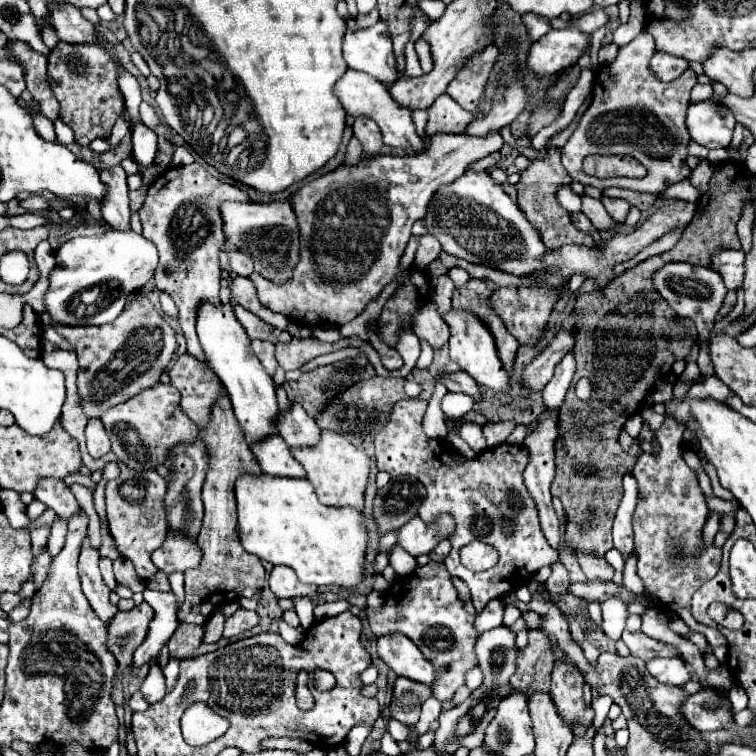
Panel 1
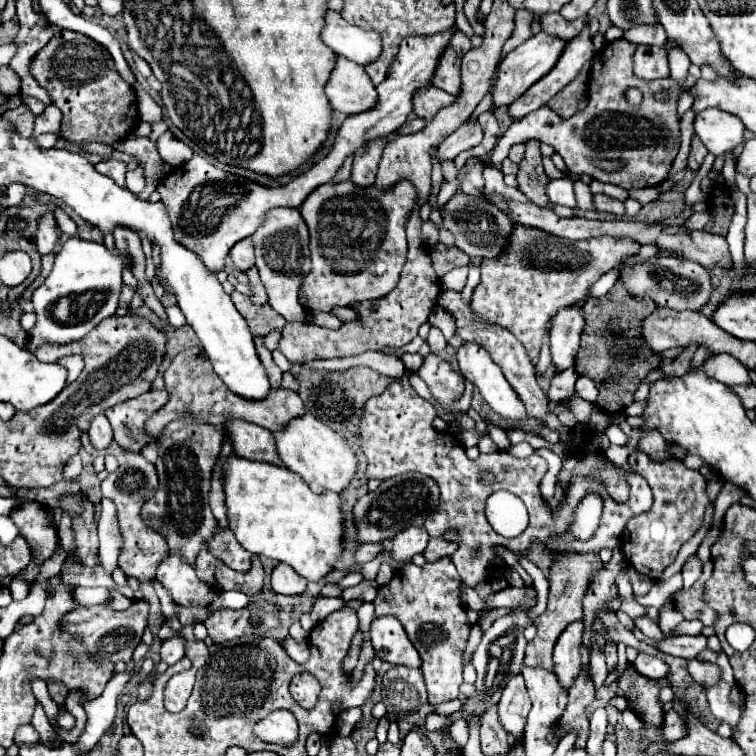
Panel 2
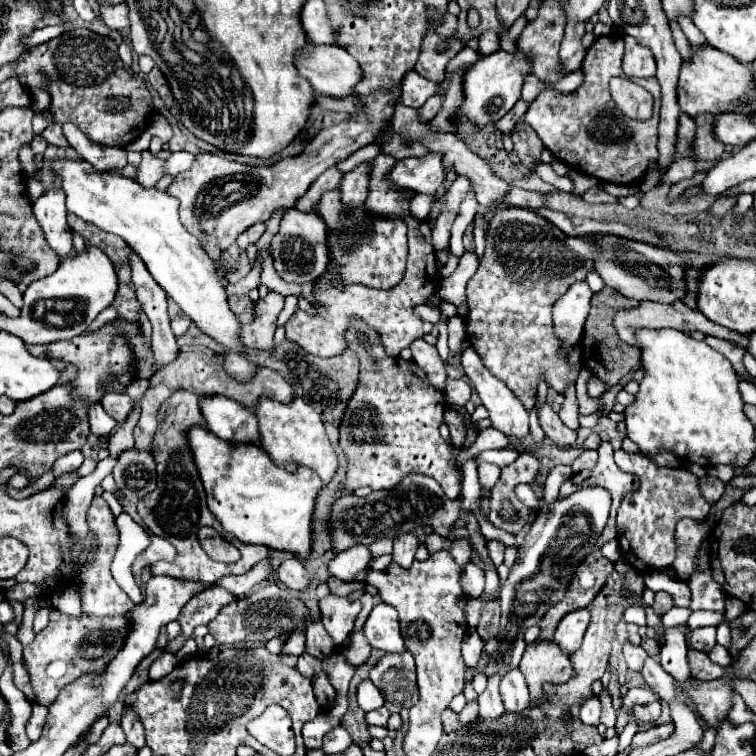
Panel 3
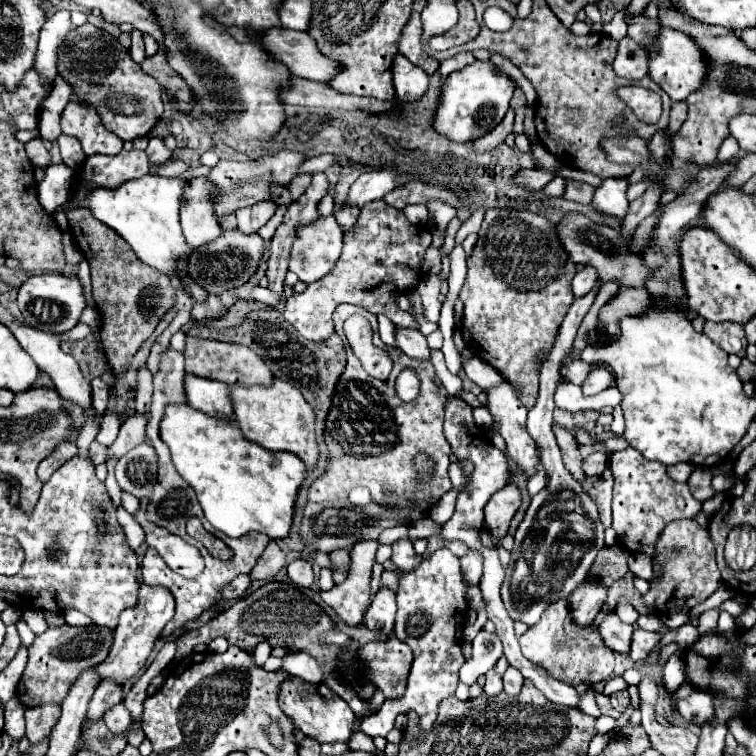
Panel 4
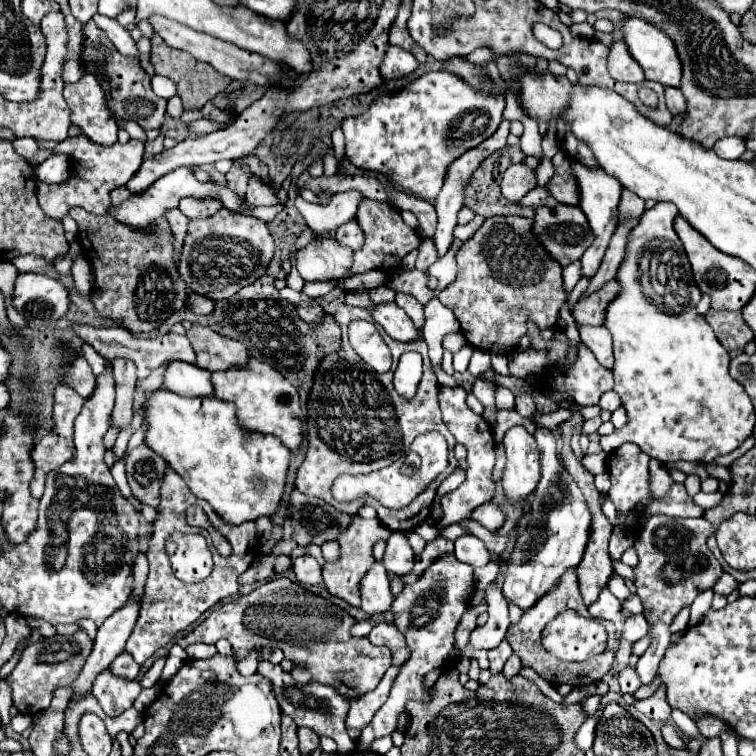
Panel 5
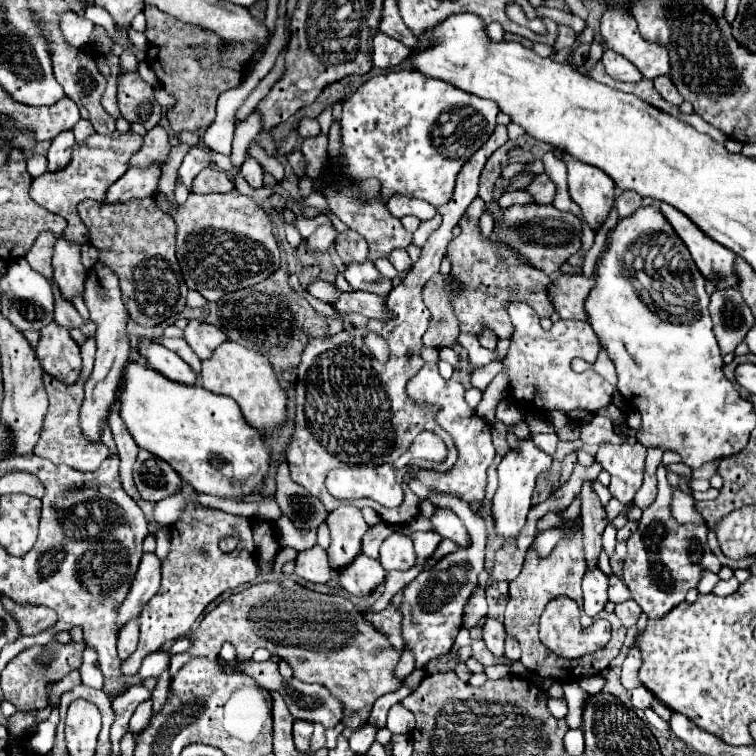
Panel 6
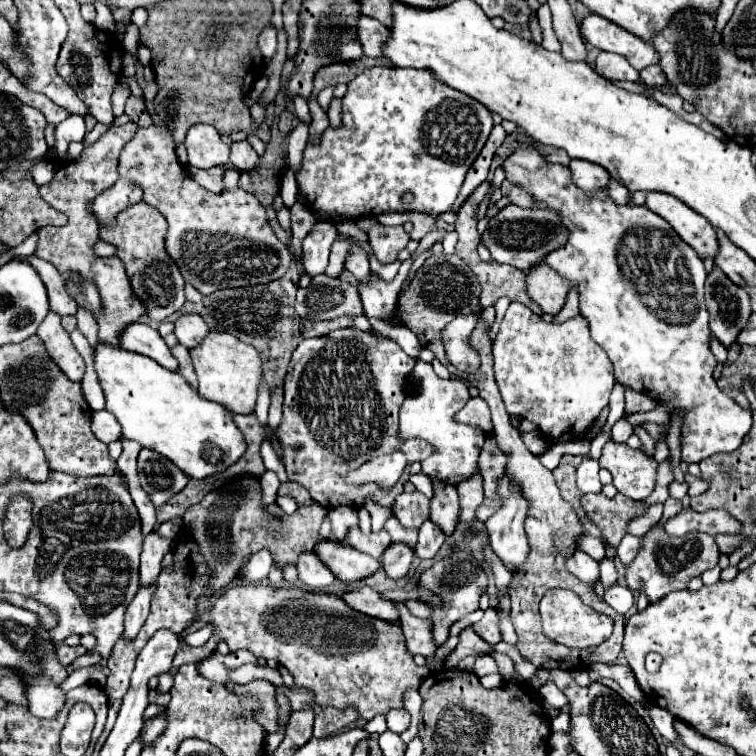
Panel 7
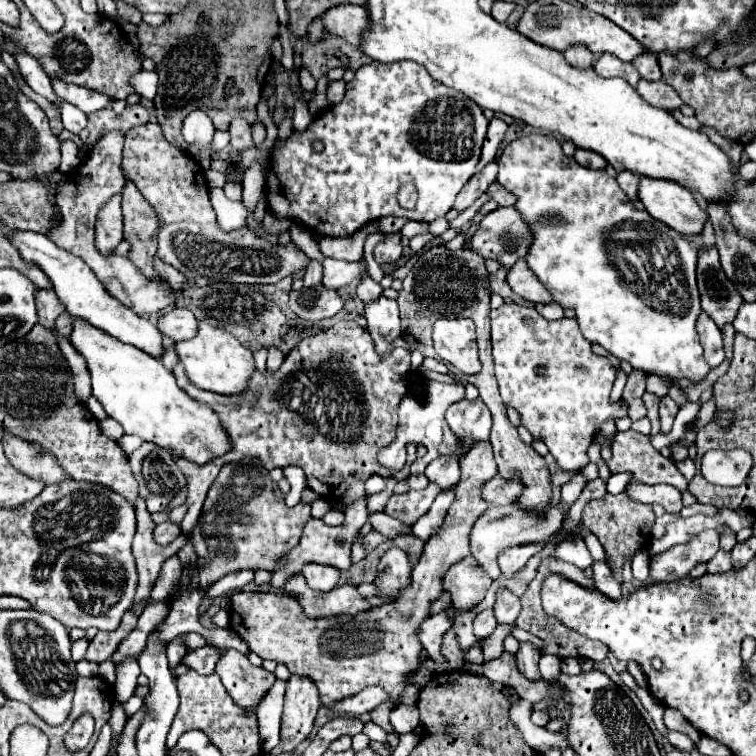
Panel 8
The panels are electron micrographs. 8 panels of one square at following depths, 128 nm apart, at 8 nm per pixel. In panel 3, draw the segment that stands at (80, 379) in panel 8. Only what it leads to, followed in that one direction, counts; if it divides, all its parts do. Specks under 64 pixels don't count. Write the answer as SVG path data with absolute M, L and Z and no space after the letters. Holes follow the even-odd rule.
M104 394L102 398L102 406L104 410L120 424L126 422L126 418L130 416L130 412L136 406L136 400L130 398L128 394Z

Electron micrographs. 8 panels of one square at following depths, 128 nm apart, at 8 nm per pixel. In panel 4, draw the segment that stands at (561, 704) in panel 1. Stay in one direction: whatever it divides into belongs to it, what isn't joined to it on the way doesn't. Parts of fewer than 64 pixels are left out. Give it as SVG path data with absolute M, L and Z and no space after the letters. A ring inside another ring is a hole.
M584 580L576 588L576 592L568 598L568 608L572 612L572 620L576 626L584 628L592 624L594 616L600 612L600 606L608 594L606 586L600 586L600 582Z

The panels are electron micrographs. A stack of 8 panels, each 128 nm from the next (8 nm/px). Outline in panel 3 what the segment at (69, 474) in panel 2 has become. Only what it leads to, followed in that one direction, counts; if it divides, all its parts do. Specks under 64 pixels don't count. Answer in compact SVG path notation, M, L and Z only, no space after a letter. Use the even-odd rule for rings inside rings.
M76 450L76 452L68 452L66 456L62 456L62 458L56 460L56 466L52 468L52 472L54 472L56 476L64 476L64 474L76 472L76 470L80 468L82 460L84 460L84 456L82 456L80 450Z

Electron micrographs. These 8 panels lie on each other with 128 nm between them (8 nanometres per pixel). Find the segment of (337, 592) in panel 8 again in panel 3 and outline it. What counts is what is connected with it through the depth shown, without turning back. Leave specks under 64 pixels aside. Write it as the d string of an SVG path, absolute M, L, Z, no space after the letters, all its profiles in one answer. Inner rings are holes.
M410 652L386 654L372 670L370 680L382 692L386 708L398 714L402 708L412 708L418 702L416 666Z

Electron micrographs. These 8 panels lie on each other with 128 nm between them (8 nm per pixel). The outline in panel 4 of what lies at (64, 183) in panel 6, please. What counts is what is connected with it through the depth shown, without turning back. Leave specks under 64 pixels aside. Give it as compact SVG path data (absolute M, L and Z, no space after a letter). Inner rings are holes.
M36 138L36 140L30 140L28 144L26 144L26 154L28 154L28 158L36 164L36 166L40 166L40 168L46 168L46 164L48 164L48 150L44 148L44 144L42 144L42 140L40 138ZM122 150L118 156L86 158L82 166L82 180L88 186L120 186L128 178L140 178L148 174L150 160L142 150Z

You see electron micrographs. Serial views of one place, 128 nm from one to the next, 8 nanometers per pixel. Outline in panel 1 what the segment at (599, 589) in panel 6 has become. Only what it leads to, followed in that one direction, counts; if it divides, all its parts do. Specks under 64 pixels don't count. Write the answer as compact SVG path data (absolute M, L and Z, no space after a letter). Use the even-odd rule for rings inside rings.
M654 658L648 660L646 664L648 664L648 672L662 684L684 686L690 680L690 672L686 670L686 664L680 658L672 658L672 660Z

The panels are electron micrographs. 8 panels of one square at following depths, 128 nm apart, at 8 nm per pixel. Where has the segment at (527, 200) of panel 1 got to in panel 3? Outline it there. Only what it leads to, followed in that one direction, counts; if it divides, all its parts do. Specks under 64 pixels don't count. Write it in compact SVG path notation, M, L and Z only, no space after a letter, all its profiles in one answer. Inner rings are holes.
M518 122L518 130L512 134L514 140L514 152L518 154L520 162L528 168L534 170L534 166L540 162L540 154L544 150L544 144L540 142L538 134L530 128Z

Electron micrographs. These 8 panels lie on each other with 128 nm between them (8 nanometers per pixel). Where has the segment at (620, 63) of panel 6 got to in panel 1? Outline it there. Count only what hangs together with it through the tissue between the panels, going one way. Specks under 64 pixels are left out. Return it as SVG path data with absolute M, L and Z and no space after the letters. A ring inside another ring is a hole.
M656 52L652 56L652 70L654 74L664 80L664 82L670 82L674 78L678 78L686 68L688 68L688 60L684 58L678 58L678 56L672 56L668 52Z

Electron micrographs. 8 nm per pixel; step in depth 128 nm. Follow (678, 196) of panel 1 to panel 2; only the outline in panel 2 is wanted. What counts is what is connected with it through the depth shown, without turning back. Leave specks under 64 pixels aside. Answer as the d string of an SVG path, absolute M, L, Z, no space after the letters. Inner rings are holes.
M638 188L638 190L630 190L630 194L640 204L648 204L648 202L654 202L662 194L662 190L660 188Z

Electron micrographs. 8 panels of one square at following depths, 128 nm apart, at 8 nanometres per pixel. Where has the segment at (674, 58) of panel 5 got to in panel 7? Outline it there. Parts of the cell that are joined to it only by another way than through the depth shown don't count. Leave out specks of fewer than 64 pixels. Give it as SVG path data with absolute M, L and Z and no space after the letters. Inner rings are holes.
M590 14L584 18L582 34L594 48L624 56L638 72L660 62L660 56L650 42L638 38L614 22L608 22L604 16Z

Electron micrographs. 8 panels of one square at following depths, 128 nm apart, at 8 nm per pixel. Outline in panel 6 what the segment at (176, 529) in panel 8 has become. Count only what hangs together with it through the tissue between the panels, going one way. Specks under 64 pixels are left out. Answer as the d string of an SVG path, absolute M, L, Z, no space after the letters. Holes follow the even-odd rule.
M144 554L140 568L134 576L134 582L130 586L128 596L118 608L116 626L122 630L132 618L136 618L142 610L142 606L156 594L160 586L160 560L156 554Z

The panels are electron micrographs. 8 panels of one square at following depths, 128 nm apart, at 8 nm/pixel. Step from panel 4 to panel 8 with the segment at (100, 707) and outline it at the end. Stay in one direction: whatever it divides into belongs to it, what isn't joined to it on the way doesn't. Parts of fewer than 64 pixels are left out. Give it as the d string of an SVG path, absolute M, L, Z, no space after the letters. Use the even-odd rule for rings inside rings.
M142 496L136 498L136 520L138 520L138 528L136 528L136 536L134 536L134 546L132 553L136 558L136 566L138 566L138 590L134 596L134 604L132 604L132 612L136 616L140 616L150 600L150 590L158 578L158 572L164 564L166 558L174 556L185 544L185 535L182 533L174 541L166 546L156 546L154 538L152 538L152 518L150 512L146 510L146 502Z

